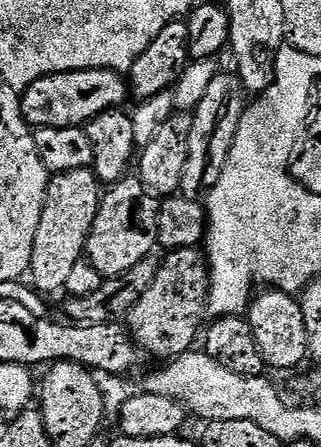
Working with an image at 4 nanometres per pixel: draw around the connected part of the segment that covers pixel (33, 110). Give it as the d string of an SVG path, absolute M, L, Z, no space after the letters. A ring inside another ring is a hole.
M75 70L65 74L51 74L30 84L20 98L20 111L24 121L32 128L80 128L107 110L123 107L124 97L127 99L129 94L125 79L113 70Z

